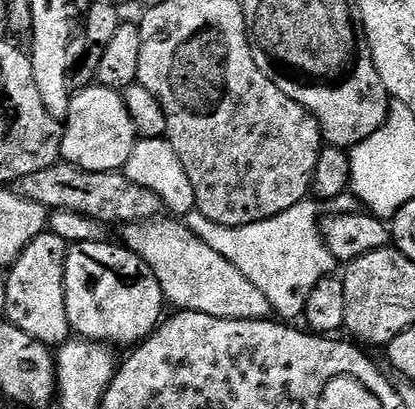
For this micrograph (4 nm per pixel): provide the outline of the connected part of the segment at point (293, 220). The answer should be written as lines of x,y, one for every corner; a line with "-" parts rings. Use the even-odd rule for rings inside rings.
312,201
294,205
294,209
278,213
278,217
241,227
218,225
198,210
189,213
186,222
188,228
206,241
206,245
218,249
226,261
233,263
253,285
258,285
258,289
266,293
273,312
284,321
299,320
306,309
306,301
310,301
314,285
338,267
338,261
324,243
318,219
316,223
316,207

